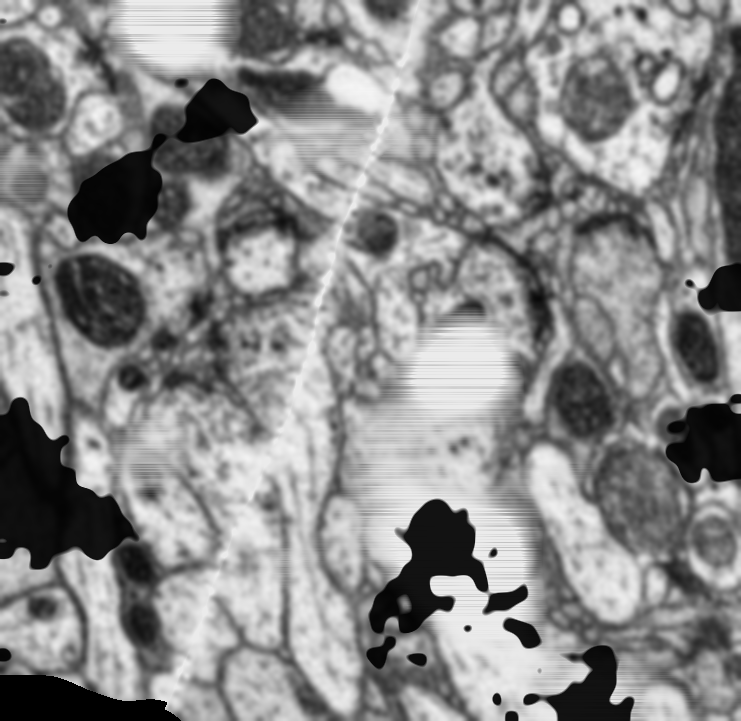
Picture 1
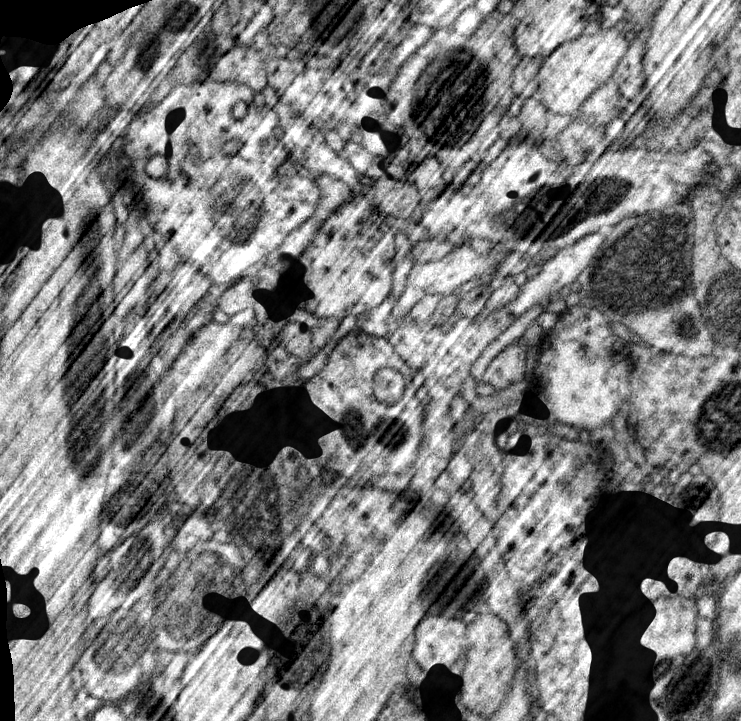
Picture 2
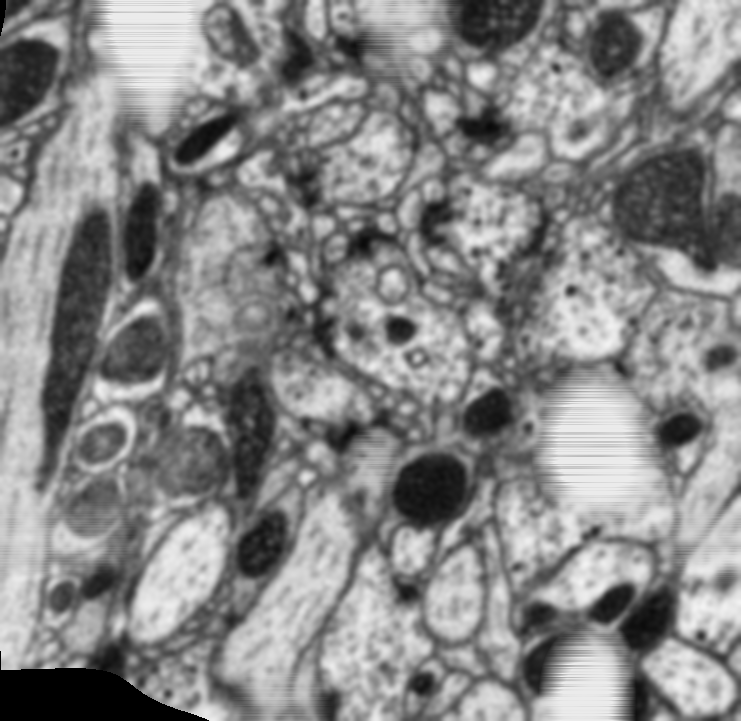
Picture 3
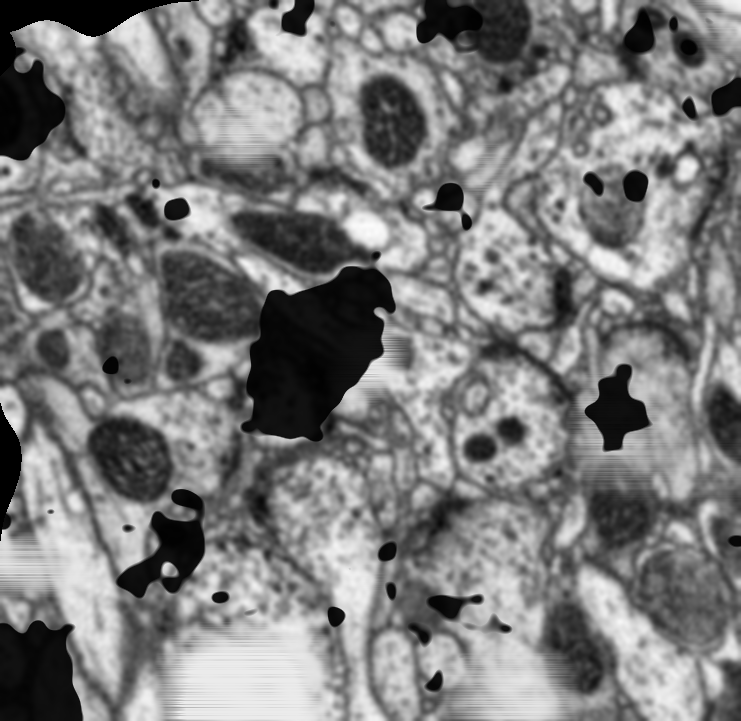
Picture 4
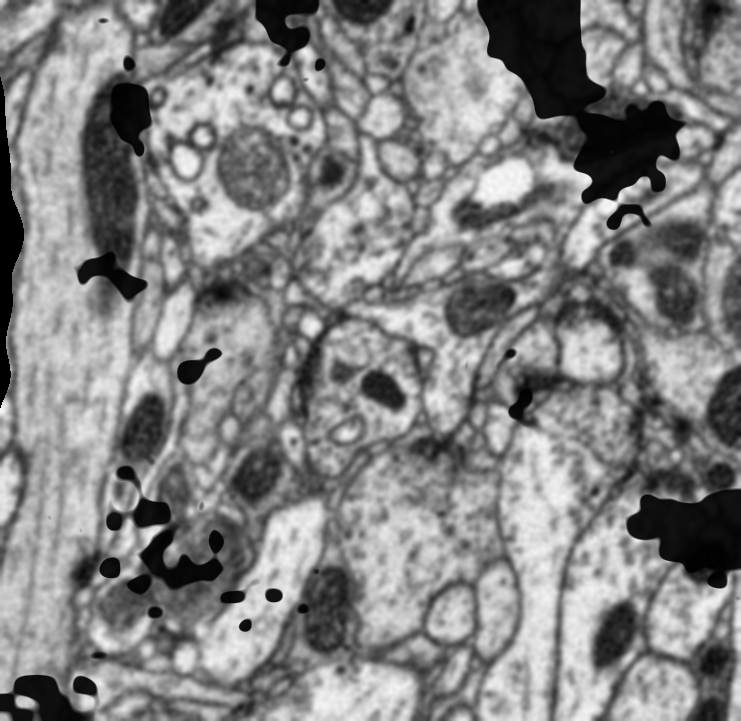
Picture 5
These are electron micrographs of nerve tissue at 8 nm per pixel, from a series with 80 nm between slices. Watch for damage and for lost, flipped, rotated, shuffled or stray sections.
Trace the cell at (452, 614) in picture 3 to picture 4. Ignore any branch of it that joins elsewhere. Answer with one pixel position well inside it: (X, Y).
(394, 673)

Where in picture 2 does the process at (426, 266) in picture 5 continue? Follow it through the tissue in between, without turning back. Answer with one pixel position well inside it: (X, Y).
(463, 265)

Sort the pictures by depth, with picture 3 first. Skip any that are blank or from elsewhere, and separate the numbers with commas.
3, 2, 4, 1, 5

